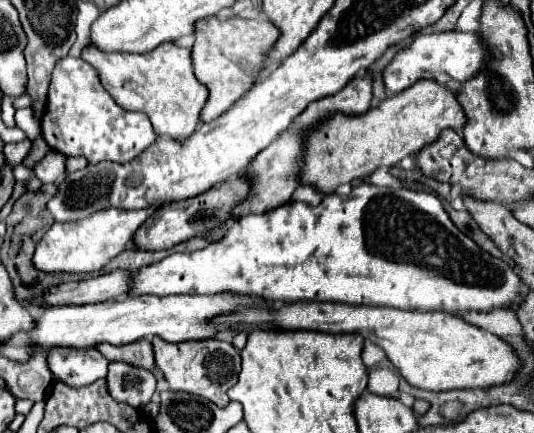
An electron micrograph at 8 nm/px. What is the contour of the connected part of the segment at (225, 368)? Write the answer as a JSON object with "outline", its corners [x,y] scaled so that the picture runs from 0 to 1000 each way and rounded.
{"outline":[[[287,783],[290,811],[290,843],[305,857],[316,894],[324,903],[346,903],[373,917],[399,926],[403,935],[425,935],[425,898],[444,885],[448,866],[448,811],[421,788],[410,783],[380,783],[380,788],[339,788],[339,792],[313,792],[301,783]]]}

